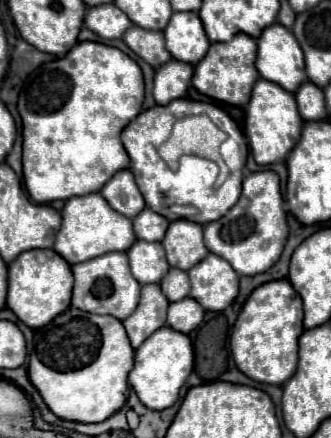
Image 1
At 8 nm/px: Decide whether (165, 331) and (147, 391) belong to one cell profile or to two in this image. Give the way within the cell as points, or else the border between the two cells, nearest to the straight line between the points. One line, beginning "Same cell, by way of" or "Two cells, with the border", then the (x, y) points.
Same cell, by way of (154, 386)

